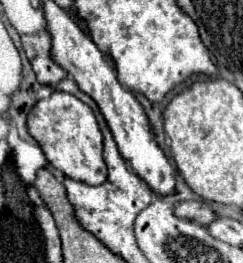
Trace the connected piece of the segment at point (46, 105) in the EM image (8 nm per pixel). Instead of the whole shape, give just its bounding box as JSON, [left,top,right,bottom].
[28,90,106,184]

